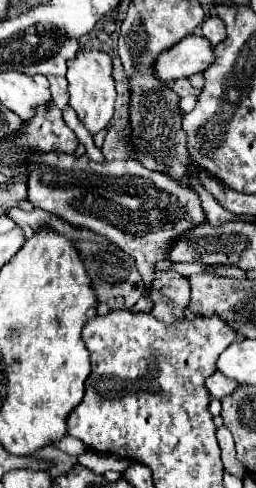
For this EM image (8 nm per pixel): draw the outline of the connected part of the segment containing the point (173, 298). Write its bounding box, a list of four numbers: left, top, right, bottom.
[148,272,190,324]

